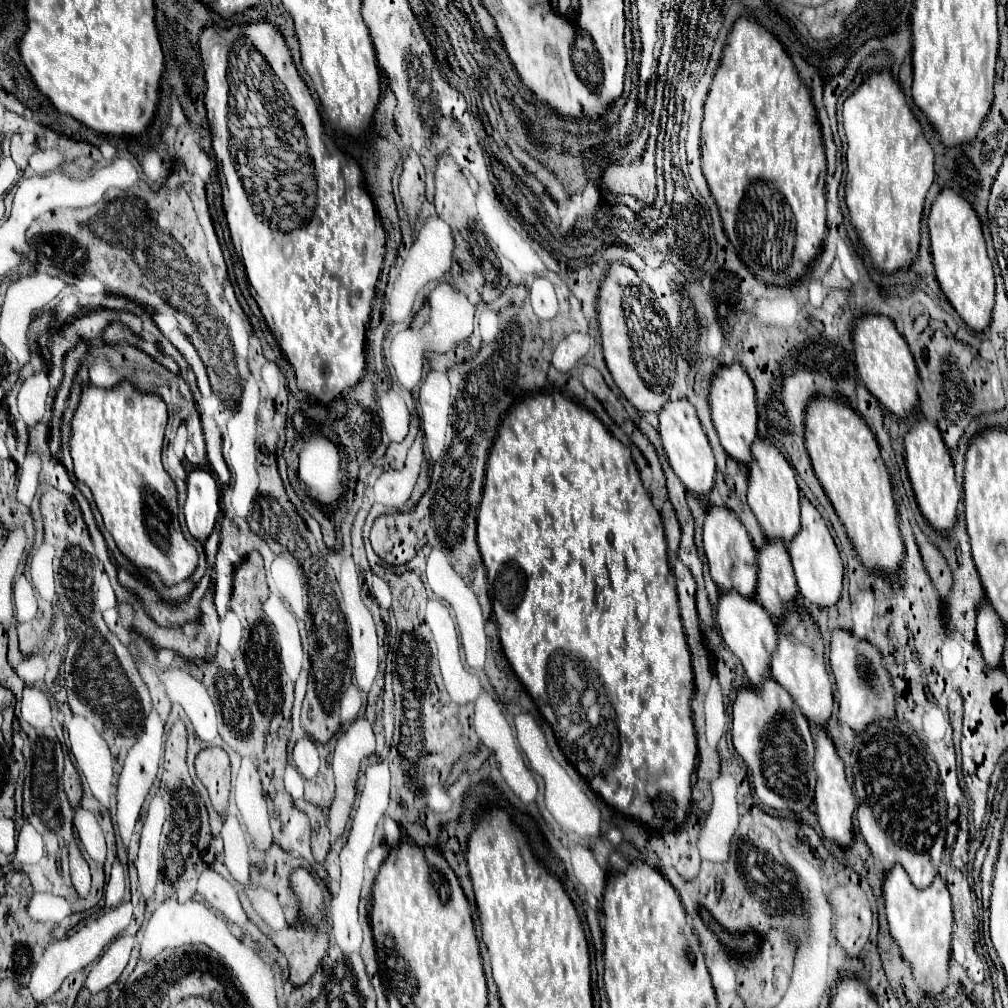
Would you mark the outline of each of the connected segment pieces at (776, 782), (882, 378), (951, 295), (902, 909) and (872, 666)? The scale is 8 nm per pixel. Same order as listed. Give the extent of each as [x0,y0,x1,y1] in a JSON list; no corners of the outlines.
[[732,677,814,813],[854,315,918,419],[928,189,994,331],[884,865,954,993],[830,631,896,735]]

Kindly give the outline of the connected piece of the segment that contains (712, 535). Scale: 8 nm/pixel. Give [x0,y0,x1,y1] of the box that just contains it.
[704,505,758,599]

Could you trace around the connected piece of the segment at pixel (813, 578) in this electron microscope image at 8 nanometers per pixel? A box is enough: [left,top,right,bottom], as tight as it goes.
[788,499,844,607]

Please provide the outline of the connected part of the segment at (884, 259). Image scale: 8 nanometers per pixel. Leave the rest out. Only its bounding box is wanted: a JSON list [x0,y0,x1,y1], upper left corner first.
[842,71,934,273]

